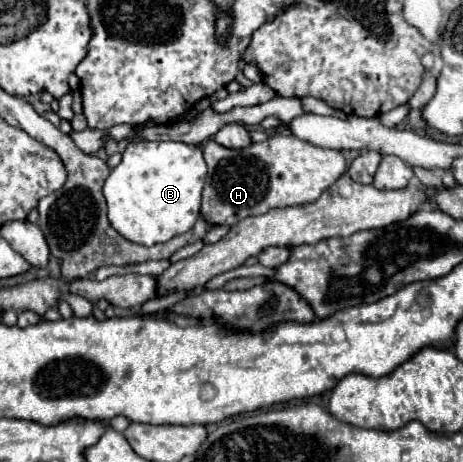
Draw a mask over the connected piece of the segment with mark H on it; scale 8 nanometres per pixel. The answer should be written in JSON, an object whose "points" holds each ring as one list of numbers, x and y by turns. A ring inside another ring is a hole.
{"points":[[273,133,267,141,243,149,227,149,213,139,203,145,209,167,201,217,209,225,235,225,249,215,263,215,275,207,291,207,315,201,345,171,345,157,335,149,313,147,293,135]]}

